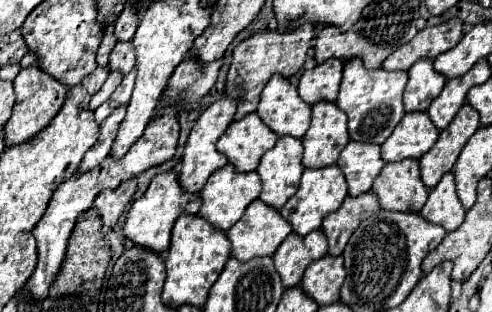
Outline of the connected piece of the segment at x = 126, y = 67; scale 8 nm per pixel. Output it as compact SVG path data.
M120 41L116 43L112 55L110 55L110 61L108 61L108 67L114 71L114 69L120 69L124 75L128 75L132 71L136 63L136 53L134 53L134 47L132 47L132 41Z

